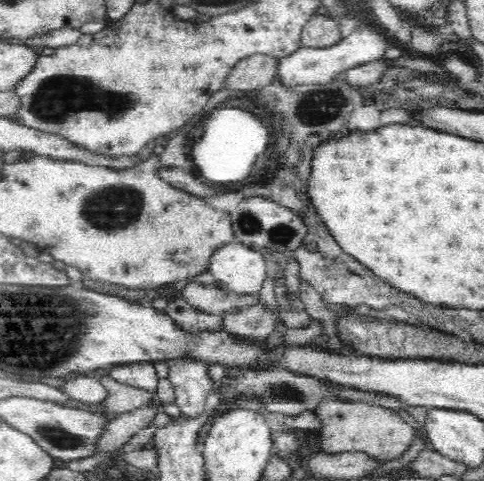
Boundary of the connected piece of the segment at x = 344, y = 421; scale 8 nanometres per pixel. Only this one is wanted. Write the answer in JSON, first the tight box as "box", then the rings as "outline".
{"box":[317,402,415,460],"outline":[[[327,402],[317,412],[322,422],[320,443],[323,452],[337,454],[343,451],[363,451],[381,457],[381,459],[392,460],[400,458],[408,449],[415,437],[414,428],[403,422],[391,410],[367,406],[366,404],[338,404],[338,402]]]}

